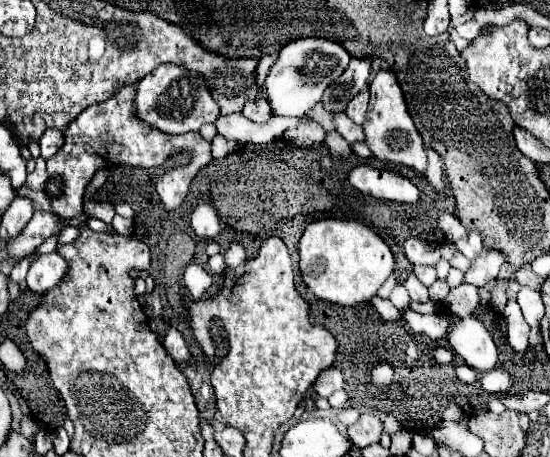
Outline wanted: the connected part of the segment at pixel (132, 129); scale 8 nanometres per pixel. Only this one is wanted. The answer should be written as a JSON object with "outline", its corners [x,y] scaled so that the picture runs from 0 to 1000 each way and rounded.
{"outline":[[[247,184],[218,188],[196,219],[178,223],[149,241],[116,284],[120,311],[113,324],[87,346],[84,376],[87,389],[116,394],[113,420],[105,429],[87,429],[95,460],[105,473],[142,477],[149,468],[149,433],[153,411],[167,394],[167,385],[200,359],[225,359],[225,363],[255,363],[255,368],[287,368],[302,363],[305,376],[295,381],[282,403],[287,433],[302,460],[324,455],[345,409],[345,394],[356,385],[364,368],[371,368],[385,350],[385,315],[364,298],[364,289],[342,293],[302,293],[280,276],[269,276],[247,245]]]}

